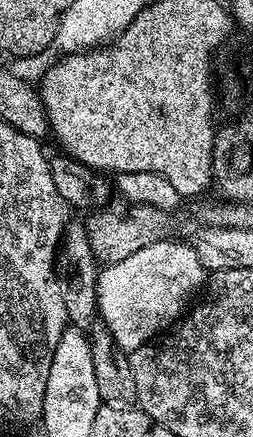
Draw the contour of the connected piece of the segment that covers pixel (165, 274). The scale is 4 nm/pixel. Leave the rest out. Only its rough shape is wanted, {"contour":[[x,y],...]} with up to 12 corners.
{"contour":[[163,239],[97,274],[122,350],[167,332],[205,283],[191,242]]}

